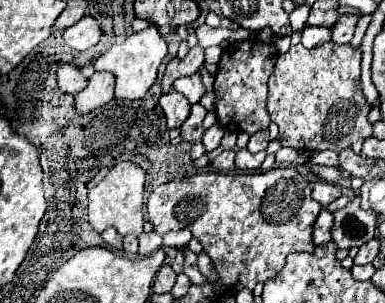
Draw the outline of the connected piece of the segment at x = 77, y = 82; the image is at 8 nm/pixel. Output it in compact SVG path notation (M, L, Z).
M63 63L57 69L57 85L63 93L77 95L79 91L83 91L87 87L87 79L85 79L85 75L81 73L81 69L77 65Z

